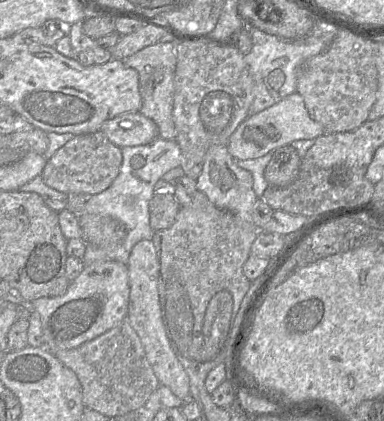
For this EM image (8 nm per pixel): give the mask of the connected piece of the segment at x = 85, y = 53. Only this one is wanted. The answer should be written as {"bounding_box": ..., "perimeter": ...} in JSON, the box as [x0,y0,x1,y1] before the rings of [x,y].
{"bounding_box":[68,22,113,66],"perimeter":[[[76,22],[68,27],[74,59],[83,66],[105,64],[113,59],[108,50],[101,48],[96,40],[84,34],[82,25],[83,22]]]}

